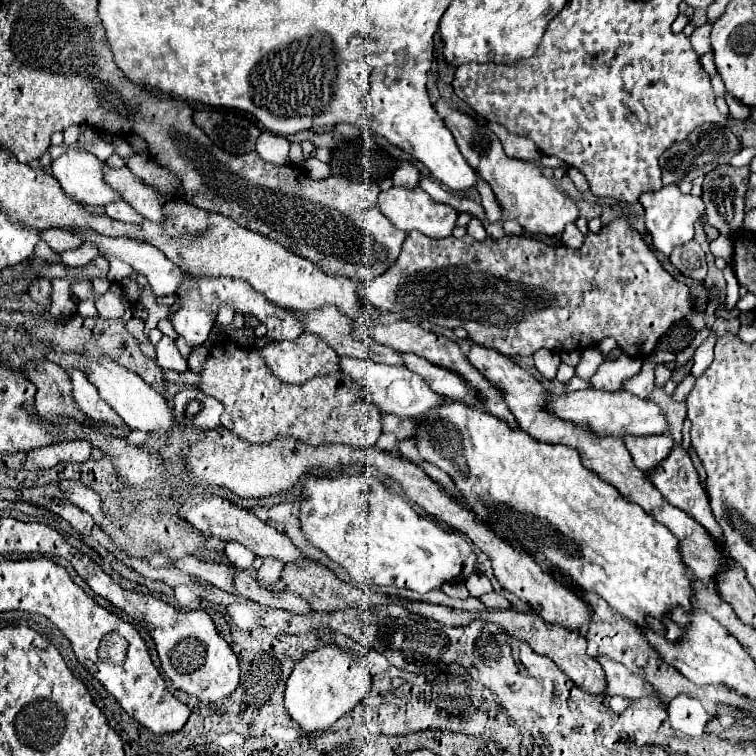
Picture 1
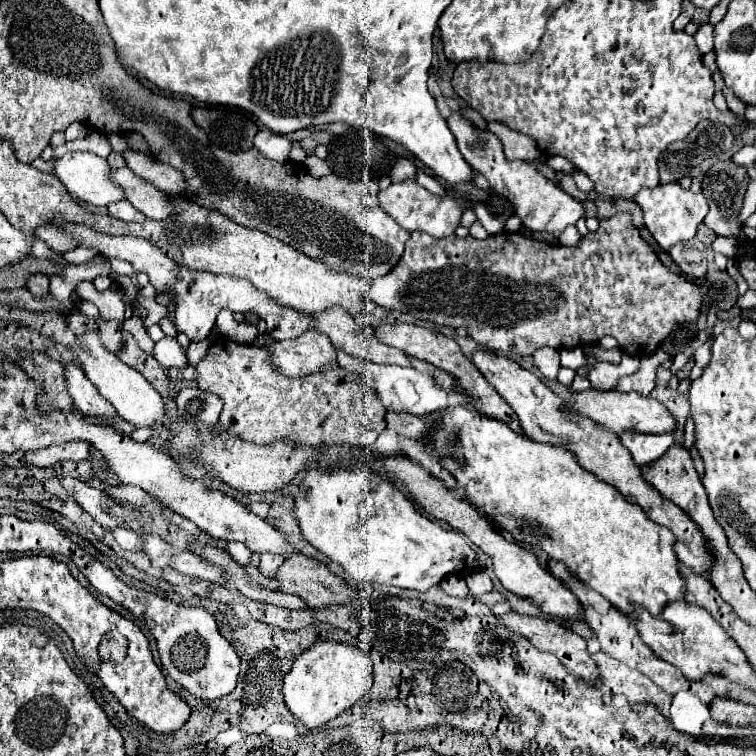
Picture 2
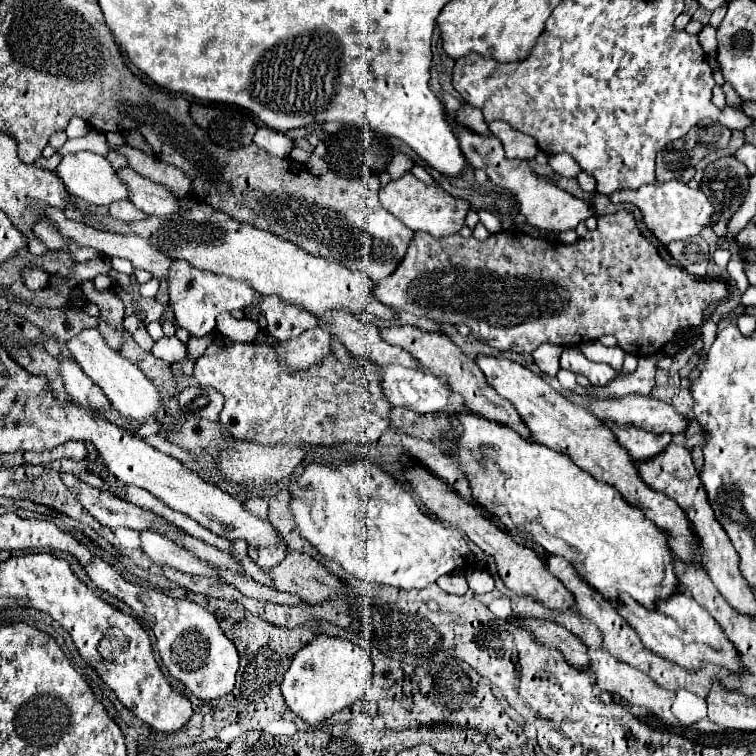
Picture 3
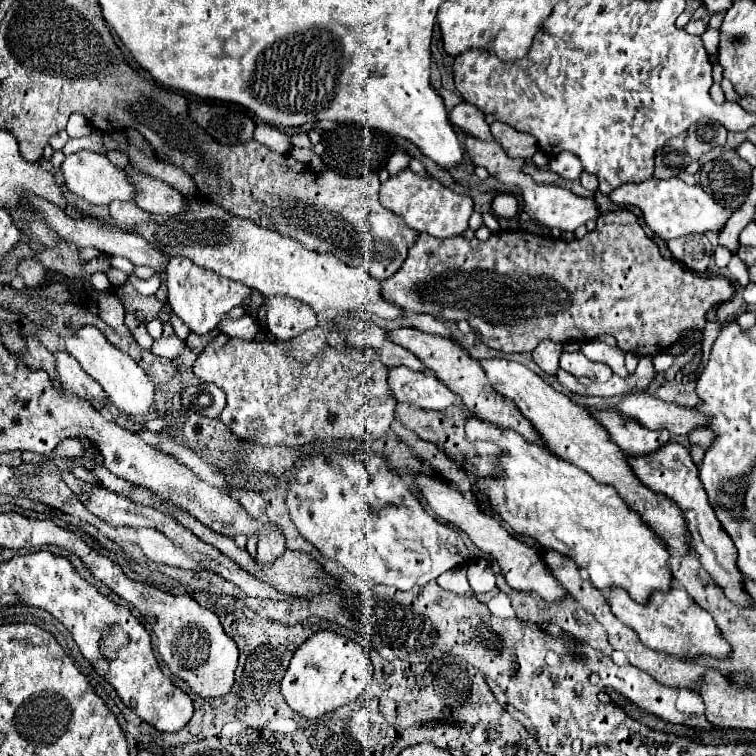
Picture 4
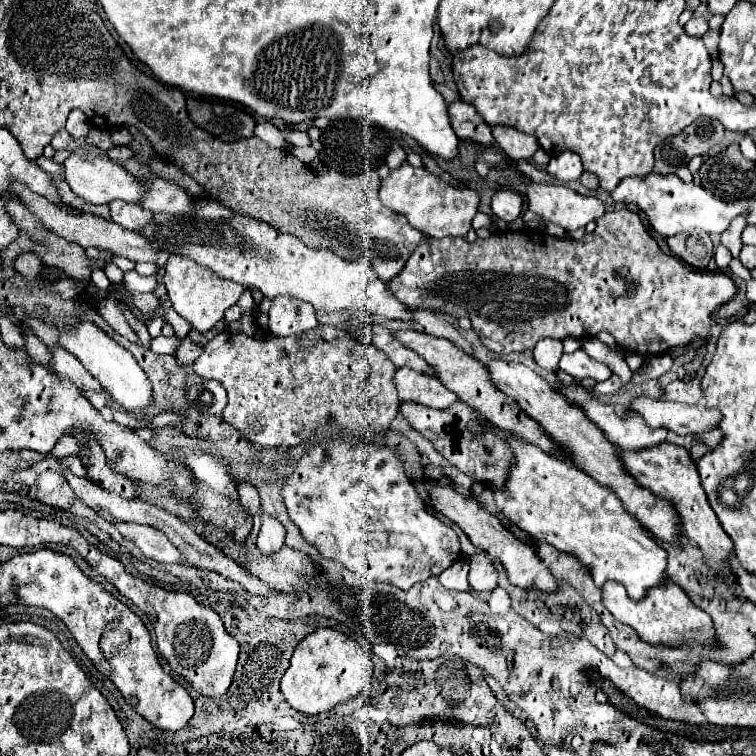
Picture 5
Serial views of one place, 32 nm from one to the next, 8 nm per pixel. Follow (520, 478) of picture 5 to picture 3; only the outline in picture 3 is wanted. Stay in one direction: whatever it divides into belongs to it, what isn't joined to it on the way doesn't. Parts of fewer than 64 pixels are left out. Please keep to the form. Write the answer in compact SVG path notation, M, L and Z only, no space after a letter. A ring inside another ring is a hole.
M460 412L460 422L464 424L464 436L460 452L454 452L454 464L470 480L472 498L484 506L490 516L500 520L506 532L518 540L518 536L540 544L548 554L566 558L580 576L608 600L618 598L620 592L630 594L638 604L654 608L656 598L666 598L676 590L676 574L672 572L672 552L664 544L664 532L656 532L636 508L624 504L624 498L616 488L596 482L588 472L580 470L568 456L550 450L544 444L528 442L508 426L484 420L472 412Z

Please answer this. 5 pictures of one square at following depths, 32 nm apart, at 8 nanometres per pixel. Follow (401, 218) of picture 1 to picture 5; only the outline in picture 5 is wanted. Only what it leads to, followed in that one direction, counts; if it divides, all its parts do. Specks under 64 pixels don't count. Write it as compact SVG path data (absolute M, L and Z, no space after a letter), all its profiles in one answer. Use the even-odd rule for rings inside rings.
M408 160L400 168L390 170L390 174L382 180L380 200L390 210L404 214L416 230L432 238L464 238L472 228L472 218L478 212L480 204L480 196L476 190L468 186L452 186L444 182L440 176L426 170L424 166L422 168L412 166Z

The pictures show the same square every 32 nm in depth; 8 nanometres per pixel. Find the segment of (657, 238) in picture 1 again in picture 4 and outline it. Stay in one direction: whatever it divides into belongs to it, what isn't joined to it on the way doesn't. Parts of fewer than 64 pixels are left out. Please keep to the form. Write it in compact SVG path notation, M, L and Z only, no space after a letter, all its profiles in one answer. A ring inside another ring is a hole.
M650 178L644 182L626 182L620 188L616 188L610 194L614 204L622 204L622 202L630 202L634 206L638 206L646 218L646 224L656 232L656 236L660 236L662 240L670 240L676 236L686 236L692 232L720 232L728 218L738 210L738 208L724 208L720 202L716 202L712 196L708 196L698 184L690 186L686 182L682 182L680 178L668 178L668 180L660 180L660 178Z

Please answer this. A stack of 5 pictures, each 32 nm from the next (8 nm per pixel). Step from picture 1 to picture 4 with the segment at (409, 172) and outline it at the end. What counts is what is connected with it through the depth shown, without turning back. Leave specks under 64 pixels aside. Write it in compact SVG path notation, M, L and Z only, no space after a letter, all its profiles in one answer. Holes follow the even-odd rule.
M394 148L394 154L390 154L386 168L388 168L390 174L396 174L396 172L400 172L402 168L406 168L408 162L410 162L410 156L408 156L402 148Z

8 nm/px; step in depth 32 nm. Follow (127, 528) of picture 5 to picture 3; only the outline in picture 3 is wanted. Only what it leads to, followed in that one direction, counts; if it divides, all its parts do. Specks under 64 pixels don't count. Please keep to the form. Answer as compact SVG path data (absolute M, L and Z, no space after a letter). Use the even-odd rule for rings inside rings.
M140 530L138 534L140 534L140 548L156 566L168 564L182 572L204 574L204 576L216 578L216 572L212 572L212 568L208 568L208 564L200 564L200 560L192 560L192 556L188 556L188 552L184 552L184 548L176 546L166 536L162 536L154 530Z

